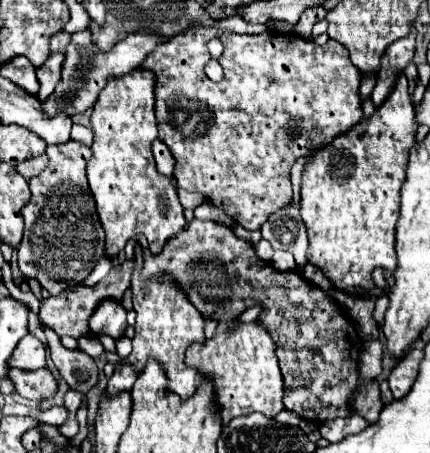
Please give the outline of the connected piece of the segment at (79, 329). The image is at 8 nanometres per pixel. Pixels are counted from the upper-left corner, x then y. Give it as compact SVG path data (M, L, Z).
M114 266L112 272L112 282L100 282L96 284L94 288L92 286L78 286L78 288L68 288L66 290L66 296L60 294L60 296L48 296L40 302L40 312L38 312L38 320L52 328L58 336L72 336L72 338L80 338L82 334L88 334L88 318L90 314L94 312L96 304L104 298L116 298L120 300L124 290L128 288L128 274L124 272L124 266Z

